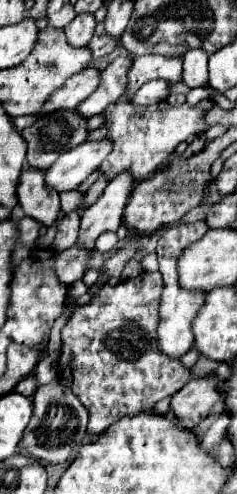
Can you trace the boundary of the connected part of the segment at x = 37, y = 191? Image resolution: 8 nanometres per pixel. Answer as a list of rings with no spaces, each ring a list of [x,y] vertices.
[[[23,167],[19,187],[17,187],[17,199],[25,215],[41,221],[45,227],[49,227],[59,213],[59,193],[47,191],[43,187],[43,171],[35,171],[31,167]]]

